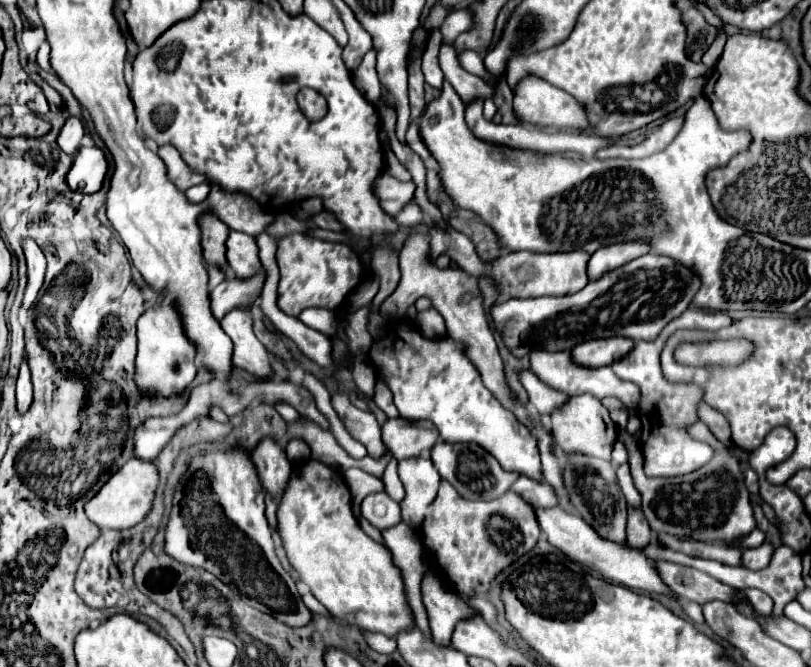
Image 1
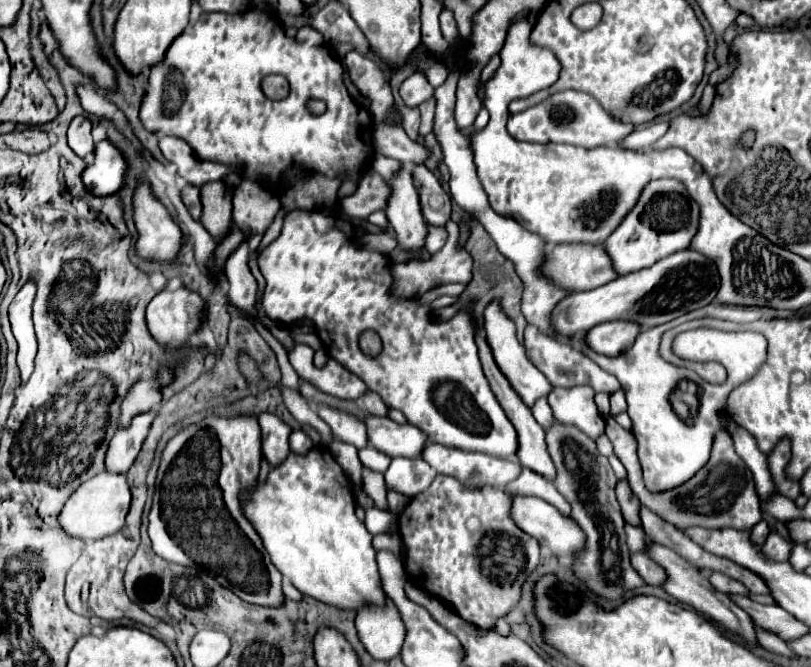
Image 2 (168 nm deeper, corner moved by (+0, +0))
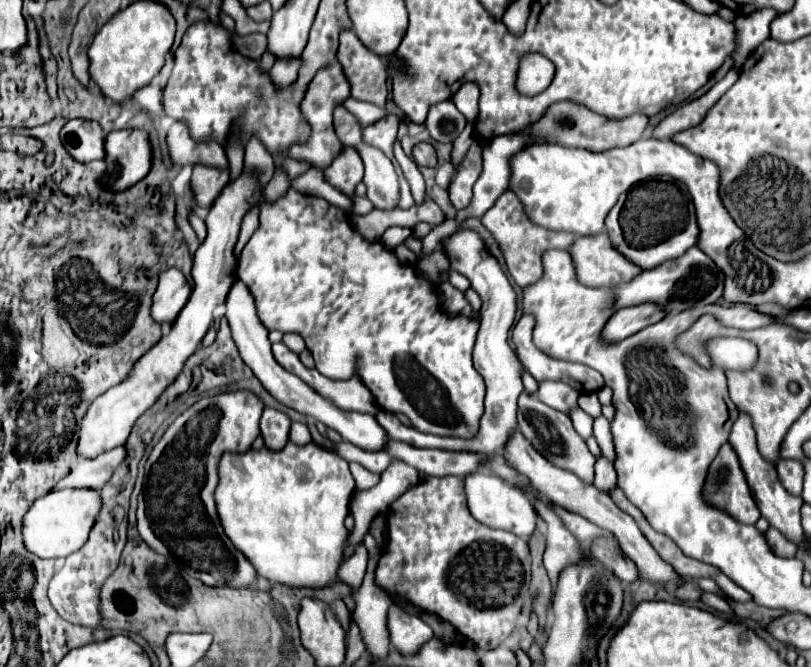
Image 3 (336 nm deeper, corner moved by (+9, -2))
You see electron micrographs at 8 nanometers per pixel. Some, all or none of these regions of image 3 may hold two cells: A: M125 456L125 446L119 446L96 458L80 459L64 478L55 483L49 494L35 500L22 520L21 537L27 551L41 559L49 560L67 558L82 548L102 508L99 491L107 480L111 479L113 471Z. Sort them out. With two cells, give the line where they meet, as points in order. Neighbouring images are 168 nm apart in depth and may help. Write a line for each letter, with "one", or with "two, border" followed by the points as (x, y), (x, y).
A: two, border (98, 491), (84, 487), (65, 487), (50, 492)

